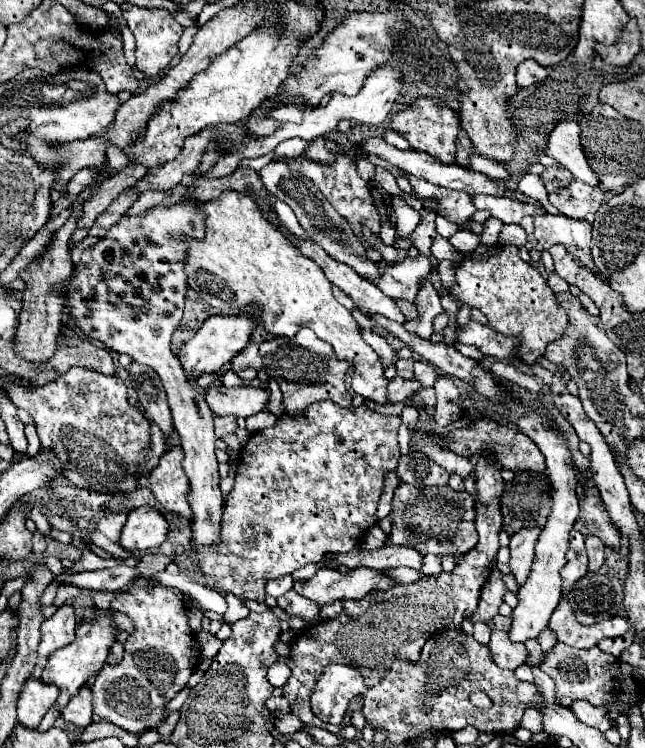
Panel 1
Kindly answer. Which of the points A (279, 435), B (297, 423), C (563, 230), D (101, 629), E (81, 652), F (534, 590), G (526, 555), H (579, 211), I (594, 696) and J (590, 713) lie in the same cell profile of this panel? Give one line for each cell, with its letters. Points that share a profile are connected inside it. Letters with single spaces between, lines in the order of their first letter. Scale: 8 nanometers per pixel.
A B
C
D E
F
G
H
I
J

